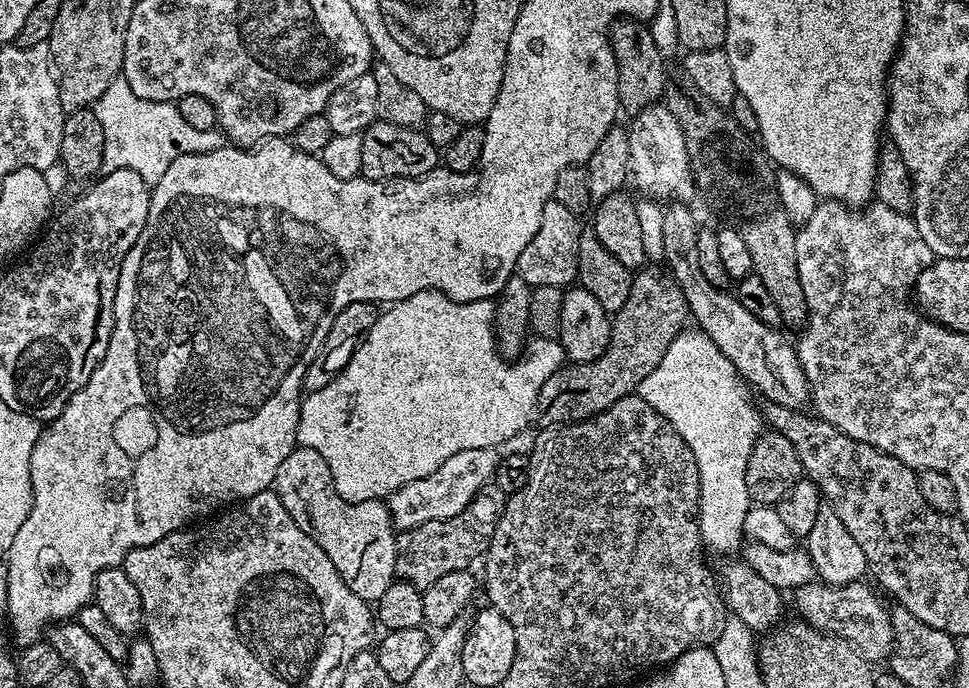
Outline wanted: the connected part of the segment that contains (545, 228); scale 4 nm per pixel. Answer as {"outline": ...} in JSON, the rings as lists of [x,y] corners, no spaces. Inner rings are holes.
{"outline":[[[548,200],[546,206],[542,206],[542,220],[538,222],[538,232],[522,250],[522,254],[516,263],[516,272],[519,279],[532,288],[538,286],[554,286],[555,288],[564,288],[571,285],[577,279],[578,273],[578,242],[582,225],[581,217],[575,212],[566,210],[562,202],[557,200]]]}

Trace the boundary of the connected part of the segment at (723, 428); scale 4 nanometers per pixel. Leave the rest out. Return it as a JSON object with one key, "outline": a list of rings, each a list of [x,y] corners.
{"outline":[[[681,330],[670,342],[666,354],[662,354],[662,362],[642,378],[638,395],[648,403],[688,444],[694,454],[694,462],[700,471],[700,539],[704,541],[709,553],[717,552],[720,558],[728,558],[741,551],[745,543],[744,523],[750,507],[746,490],[746,462],[750,458],[750,450],[762,431],[760,409],[752,404],[753,393],[749,385],[740,377],[736,367],[722,354],[711,338],[699,330]]]}

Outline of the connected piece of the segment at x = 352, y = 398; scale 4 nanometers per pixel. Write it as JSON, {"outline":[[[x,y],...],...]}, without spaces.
{"outline":[[[429,290],[426,292],[419,292],[414,294],[410,298],[405,300],[397,300],[391,306],[377,315],[374,326],[369,332],[364,333],[362,339],[353,347],[352,357],[346,367],[336,374],[336,376],[326,386],[322,386],[322,390],[317,392],[307,393],[301,399],[300,402],[300,417],[298,418],[298,434],[296,435],[297,445],[302,447],[310,447],[313,450],[318,450],[319,454],[322,454],[323,458],[326,458],[326,463],[330,466],[330,472],[333,474],[334,486],[337,487],[337,493],[342,498],[348,500],[350,503],[360,503],[363,500],[375,500],[377,498],[387,498],[394,490],[398,490],[402,486],[406,486],[410,482],[414,482],[418,478],[426,478],[426,474],[434,474],[434,470],[438,470],[438,466],[442,466],[442,462],[446,462],[446,458],[450,458],[454,454],[458,454],[458,450],[478,450],[479,448],[496,448],[504,444],[507,440],[512,440],[528,423],[532,420],[532,411],[537,411],[538,401],[540,399],[540,391],[542,386],[546,382],[546,378],[550,378],[550,374],[554,374],[558,369],[563,368],[566,363],[566,357],[564,354],[564,347],[561,346],[559,340],[541,340],[539,338],[533,339],[531,343],[527,345],[526,351],[519,357],[518,362],[509,362],[505,357],[501,356],[496,347],[496,330],[494,327],[494,321],[496,318],[496,309],[492,300],[475,300],[474,302],[458,302],[452,300],[448,296],[445,296],[443,292],[437,292],[435,290]]]}

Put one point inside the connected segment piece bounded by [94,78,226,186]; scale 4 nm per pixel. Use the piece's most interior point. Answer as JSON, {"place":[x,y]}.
{"place":[143,135]}

